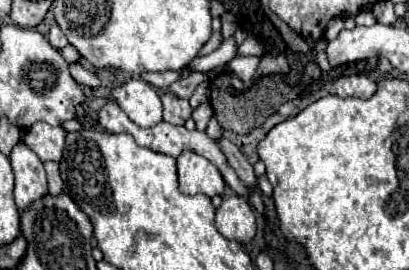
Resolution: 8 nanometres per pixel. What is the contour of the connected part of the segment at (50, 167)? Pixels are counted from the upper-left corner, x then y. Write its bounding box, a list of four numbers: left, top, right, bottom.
[45,161,61,195]

